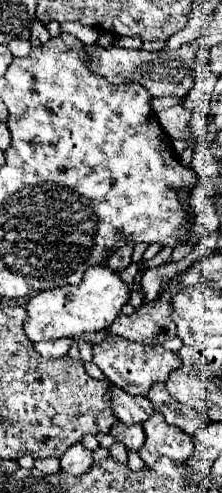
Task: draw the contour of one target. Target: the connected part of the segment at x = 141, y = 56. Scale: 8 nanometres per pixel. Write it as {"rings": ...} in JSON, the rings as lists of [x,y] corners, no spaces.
{"rings":[[[97,44],[87,46],[89,68],[111,82],[137,82],[143,84],[153,98],[175,96],[183,100],[193,90],[193,58],[197,54],[195,44],[183,44],[179,50],[159,50],[159,52],[141,52],[141,50],[125,50],[125,48],[99,48]]]}

